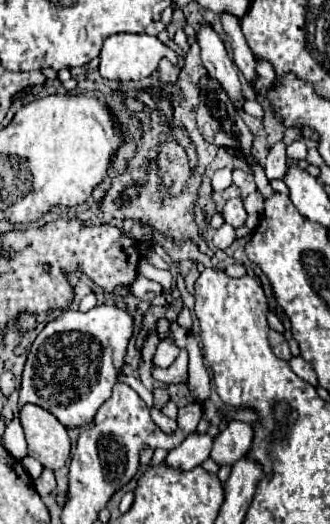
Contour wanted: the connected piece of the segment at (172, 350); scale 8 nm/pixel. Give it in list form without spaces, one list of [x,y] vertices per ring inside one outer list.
[[[169,330],[169,336],[161,338],[161,342],[157,346],[157,358],[153,356],[153,364],[157,364],[159,368],[169,368],[177,360],[179,352],[181,352],[181,348],[175,344],[173,332]]]

